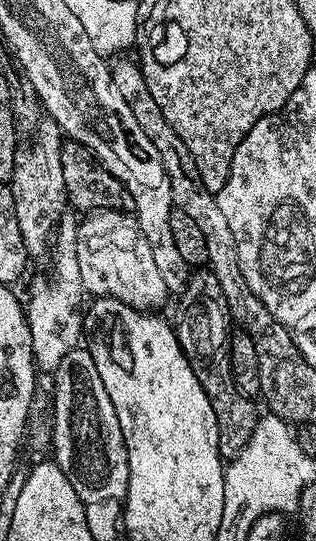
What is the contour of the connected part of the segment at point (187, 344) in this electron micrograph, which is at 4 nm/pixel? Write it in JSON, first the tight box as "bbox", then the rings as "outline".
{"bbox":[176,296,256,459],"outline":[[[217,296],[214,297],[192,298],[178,313],[176,332],[182,354],[189,359],[200,387],[204,387],[214,412],[214,418],[220,426],[222,440],[220,452],[223,458],[230,459],[249,439],[256,422],[256,414],[254,415],[254,409],[250,406],[253,404],[247,398],[241,397],[232,383],[229,356],[214,357],[221,349],[223,352],[228,345],[228,329],[225,329],[228,317],[224,312],[223,302]]]}

